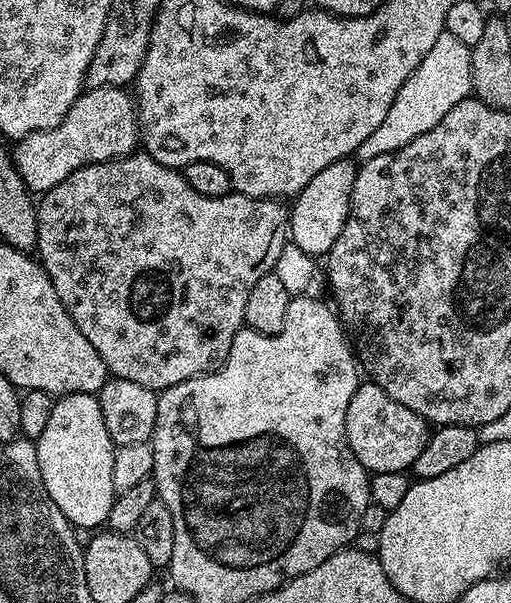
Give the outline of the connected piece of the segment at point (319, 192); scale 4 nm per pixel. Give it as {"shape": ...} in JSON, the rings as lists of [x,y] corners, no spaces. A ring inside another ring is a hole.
{"shape":[[[342,158],[329,168],[321,168],[313,180],[309,180],[300,194],[295,195],[289,210],[289,238],[301,248],[301,252],[309,252],[313,256],[326,256],[333,244],[337,244],[337,236],[341,236],[341,228],[345,228],[345,220],[349,216],[351,197],[353,196],[353,180],[357,169],[351,158]]]}

